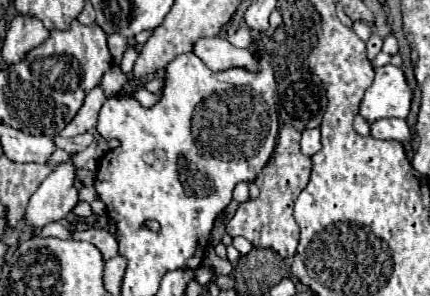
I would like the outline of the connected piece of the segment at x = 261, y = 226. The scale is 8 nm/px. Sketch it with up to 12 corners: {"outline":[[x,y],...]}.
{"outline":[[293,125],[279,131],[255,179],[259,197],[239,205],[231,237],[293,257],[293,203],[311,157]]}

